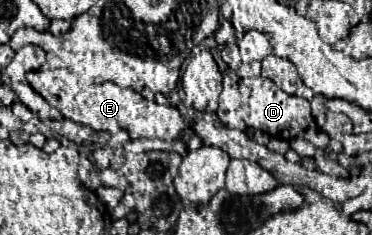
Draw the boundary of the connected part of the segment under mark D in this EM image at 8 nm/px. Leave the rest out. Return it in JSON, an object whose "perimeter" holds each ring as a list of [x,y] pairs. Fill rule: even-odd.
{"perimeter":[[[264,77],[240,79],[238,93],[242,97],[242,121],[244,121],[246,129],[258,129],[258,131],[266,133],[268,137],[276,137],[276,139],[290,143],[290,139],[308,133],[312,127],[310,103],[306,99],[292,97],[292,95],[280,91],[270,79],[264,79]]]}

